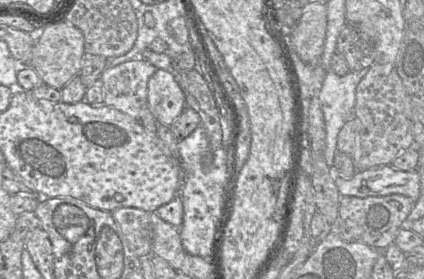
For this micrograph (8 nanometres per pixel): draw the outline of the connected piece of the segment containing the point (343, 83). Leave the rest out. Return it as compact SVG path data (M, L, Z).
M368 69L350 71L344 76L339 76L333 71L327 71L325 75L319 98L326 128L325 159L327 164L331 167L333 166L335 155L338 152L338 134L344 124L348 121L348 114L354 111L356 103L356 88L361 79L366 75L367 70Z

